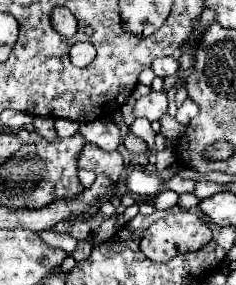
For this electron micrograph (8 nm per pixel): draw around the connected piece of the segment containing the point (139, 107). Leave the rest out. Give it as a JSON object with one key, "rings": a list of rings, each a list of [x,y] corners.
{"rings":[[[150,91],[146,97],[138,99],[134,105],[134,117],[146,117],[148,121],[162,119],[168,113],[166,91]]]}

